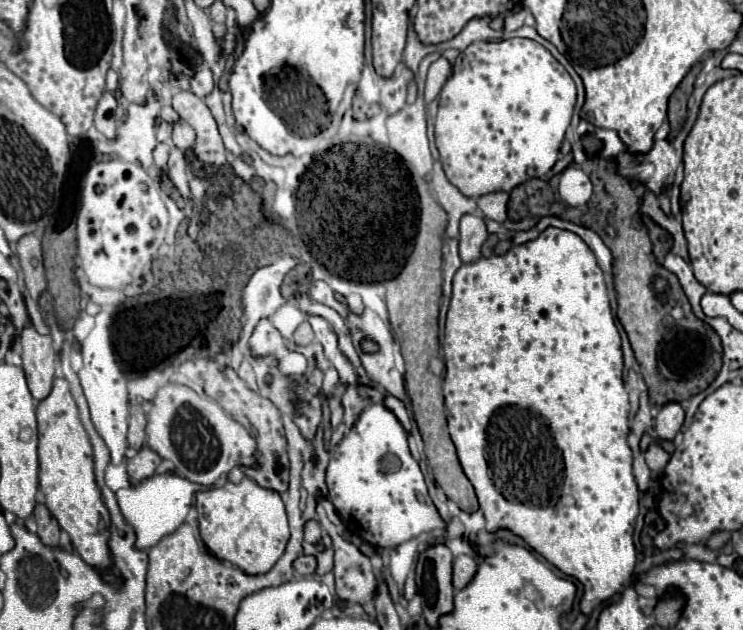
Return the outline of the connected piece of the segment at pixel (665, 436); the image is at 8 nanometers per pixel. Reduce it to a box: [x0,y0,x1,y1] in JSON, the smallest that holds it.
[654,402,684,440]

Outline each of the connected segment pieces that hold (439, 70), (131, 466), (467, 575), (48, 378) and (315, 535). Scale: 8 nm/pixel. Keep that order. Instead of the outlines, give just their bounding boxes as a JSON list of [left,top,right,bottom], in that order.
[[424,58,452,104],[128,446,160,482],[452,556,478,592],[22,326,56,402],[304,520,322,544]]

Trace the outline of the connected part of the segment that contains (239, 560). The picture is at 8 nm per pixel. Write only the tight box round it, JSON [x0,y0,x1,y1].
[196,478,290,574]

